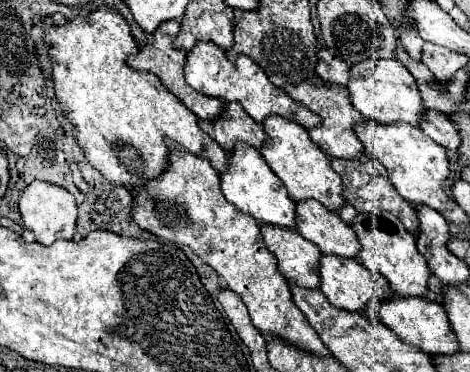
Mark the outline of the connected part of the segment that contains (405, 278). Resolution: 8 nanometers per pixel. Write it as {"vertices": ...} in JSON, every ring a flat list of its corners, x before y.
{"vertices":[[361,212,361,214,357,214,357,218,353,220,351,226,359,234,359,242,361,242,359,260,375,274,383,274,389,280,391,290,395,294,419,296,419,298,427,296,429,278,431,278,427,258,423,258,423,254,417,250,417,238,405,230,405,226,401,224,401,220,395,214,391,214,391,212,379,212,379,214]]}

